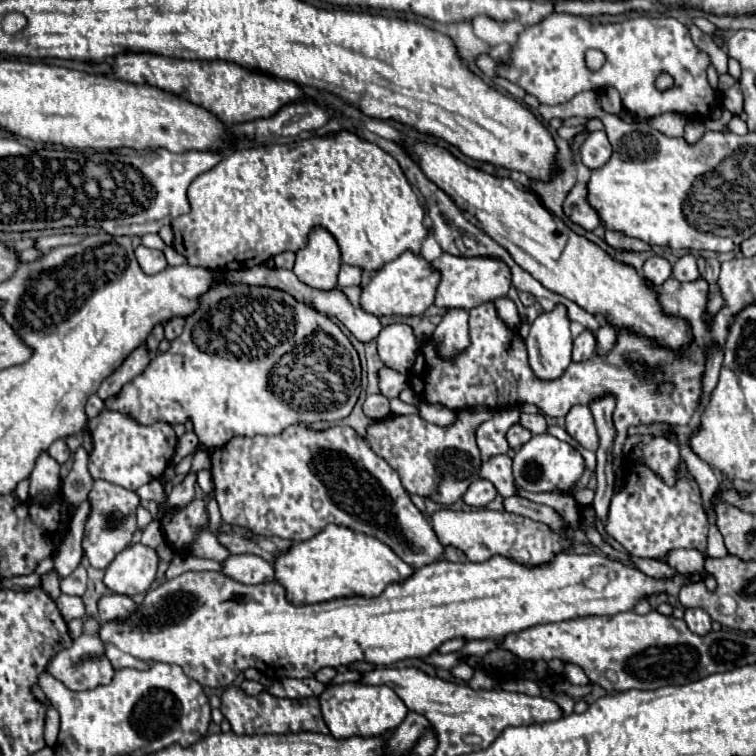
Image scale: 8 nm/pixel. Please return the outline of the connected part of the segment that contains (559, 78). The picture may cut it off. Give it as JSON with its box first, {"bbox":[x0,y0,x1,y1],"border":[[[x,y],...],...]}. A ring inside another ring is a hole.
{"bbox":[495,13,719,119],"border":[[[551,13],[541,23],[529,25],[517,35],[509,63],[497,63],[495,75],[523,87],[547,105],[565,103],[587,89],[603,91],[605,85],[613,85],[621,95],[623,107],[639,119],[651,119],[661,113],[681,113],[689,119],[703,119],[717,107],[719,95],[707,83],[709,55],[691,45],[693,41],[687,27],[673,17],[643,15],[619,23],[593,25],[589,19],[577,15]],[[589,49],[601,49],[605,53],[605,65],[599,71],[587,69],[585,53]],[[659,71],[671,73],[675,79],[673,89],[665,93],[655,89]]]}

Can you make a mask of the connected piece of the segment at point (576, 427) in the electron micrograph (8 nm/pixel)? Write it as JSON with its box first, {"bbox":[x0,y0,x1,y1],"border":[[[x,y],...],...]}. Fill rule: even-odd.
{"bbox":[565,405,599,451],"border":[[[573,405],[565,417],[565,431],[575,439],[581,447],[589,451],[597,451],[599,437],[595,429],[595,421],[591,409],[587,405]]]}

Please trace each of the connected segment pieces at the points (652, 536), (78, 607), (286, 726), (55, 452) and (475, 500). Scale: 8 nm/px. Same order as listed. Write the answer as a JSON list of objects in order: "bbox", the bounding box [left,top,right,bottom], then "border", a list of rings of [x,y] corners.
[{"bbox":[605,463,707,559],"border":[[[633,463],[627,473],[623,487],[613,495],[605,533],[621,543],[631,555],[659,559],[671,549],[699,549],[707,547],[707,515],[701,505],[701,493],[687,471],[685,463],[679,467],[679,481],[675,487],[665,485],[651,469],[643,463]]]},{"bbox":[55,595,85,621],"border":[[[61,595],[55,603],[57,603],[57,607],[59,607],[59,611],[61,611],[61,615],[63,615],[65,621],[71,621],[75,617],[79,617],[79,619],[85,617],[85,605],[83,605],[81,597]]]},{"bbox":[221,687,329,735],"border":[[[227,687],[221,695],[221,713],[231,723],[233,731],[237,735],[285,735],[285,733],[329,733],[321,709],[317,703],[317,697],[309,699],[281,699],[273,697],[269,691],[261,691],[261,695],[245,695],[239,687]]]},{"bbox":[49,439,69,463],"border":[[[57,439],[57,443],[53,443],[49,447],[49,455],[53,459],[57,459],[57,463],[65,463],[69,459],[69,447],[67,447],[65,439]]]},{"bbox":[463,479,497,507],"border":[[[479,479],[475,481],[467,493],[463,495],[463,501],[469,505],[469,507],[485,507],[487,503],[491,503],[493,499],[497,497],[497,489],[491,481],[487,479]]]}]

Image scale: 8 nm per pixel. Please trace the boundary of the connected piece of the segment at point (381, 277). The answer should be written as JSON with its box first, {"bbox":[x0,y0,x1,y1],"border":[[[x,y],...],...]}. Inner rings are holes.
{"bbox":[361,251,441,315],"border":[[[405,251],[395,261],[383,265],[369,285],[361,291],[361,307],[371,315],[421,315],[435,301],[435,289],[441,273],[423,255],[413,255]]]}

